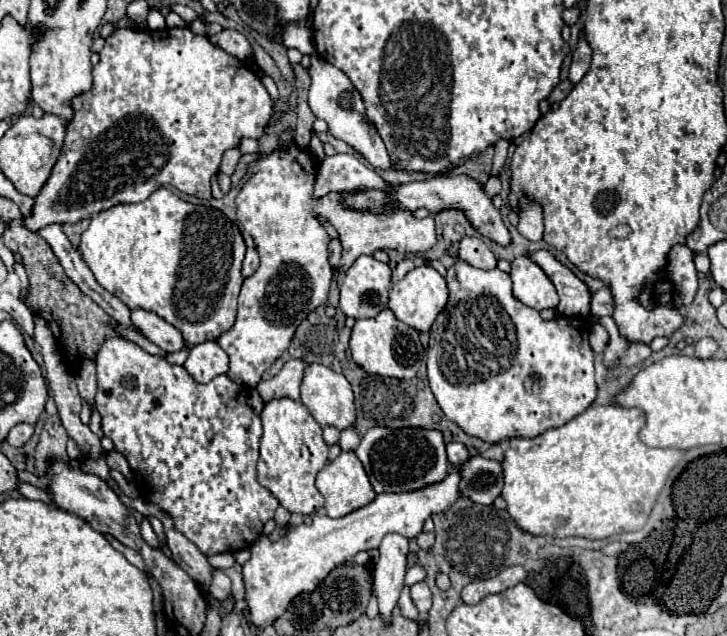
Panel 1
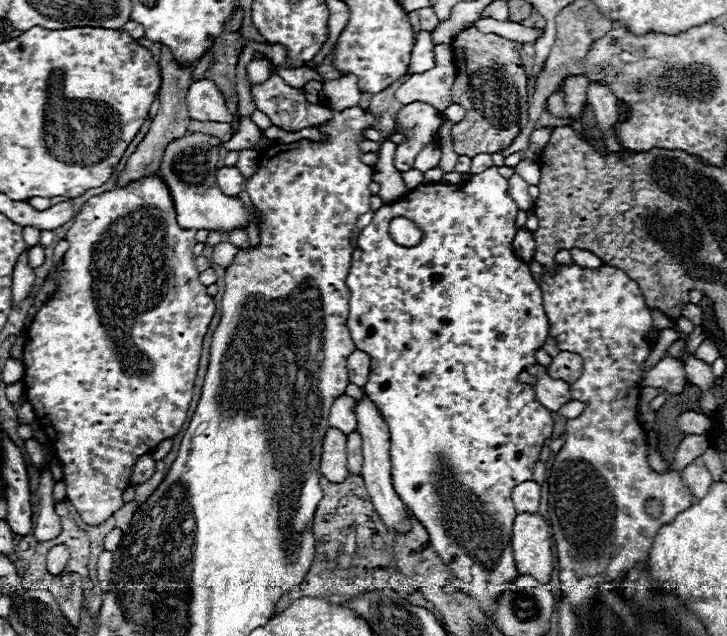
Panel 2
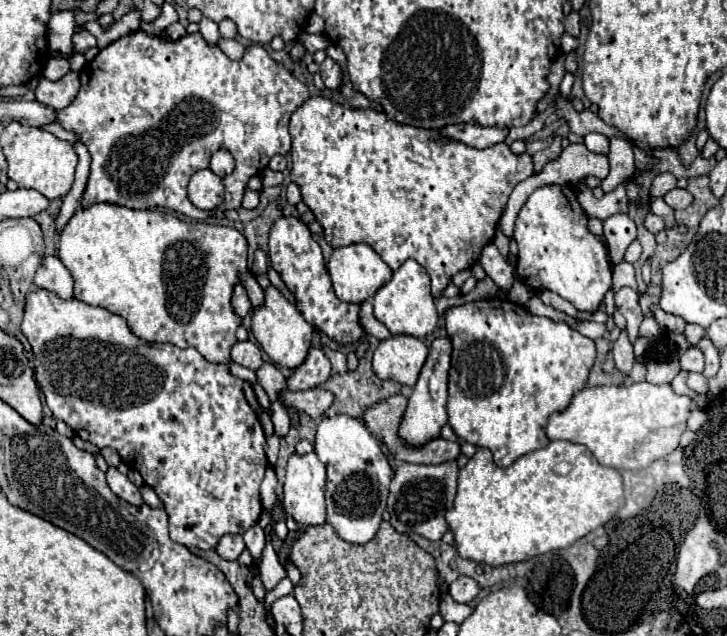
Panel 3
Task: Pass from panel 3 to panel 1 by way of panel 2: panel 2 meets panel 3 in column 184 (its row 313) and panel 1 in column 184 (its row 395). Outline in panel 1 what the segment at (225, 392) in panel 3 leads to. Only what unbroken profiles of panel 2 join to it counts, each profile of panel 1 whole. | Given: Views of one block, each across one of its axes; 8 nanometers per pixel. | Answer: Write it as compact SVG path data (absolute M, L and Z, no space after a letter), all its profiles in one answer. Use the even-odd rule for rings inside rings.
M120 336L116 338L106 338L104 344L100 346L98 354L96 354L96 378L98 378L98 390L96 390L96 408L102 416L102 430L104 436L108 436L114 444L116 450L120 454L124 454L124 458L128 460L132 472L134 472L134 484L140 492L140 496L148 502L154 502L156 506L160 506L164 512L168 512L174 520L174 526L178 532L182 532L190 542L194 542L198 546L198 550L202 550L202 554L212 556L212 554L220 554L220 552L236 552L236 550L244 550L250 548L260 536L262 536L262 528L264 524L274 518L274 512L278 508L278 500L258 484L256 480L256 464L260 458L260 434L262 434L262 422L260 416L252 410L252 406L248 406L248 396L250 396L250 388L244 388L236 382L232 382L226 374L214 378L208 384L200 384L196 382L188 370L184 366L176 366L166 362L160 356L152 356L146 350L142 350L138 344L124 340Z

